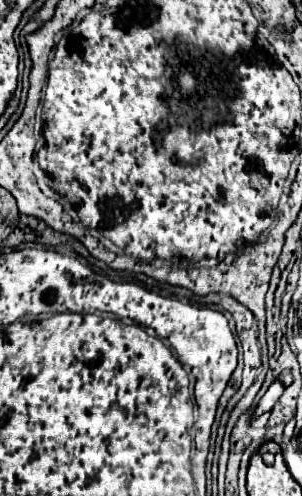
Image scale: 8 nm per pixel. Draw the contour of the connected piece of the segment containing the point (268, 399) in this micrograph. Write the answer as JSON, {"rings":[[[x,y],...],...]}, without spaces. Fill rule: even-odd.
{"rings":[[[275,378],[275,380],[273,380],[273,384],[269,386],[269,390],[267,390],[267,392],[263,394],[263,398],[259,400],[257,410],[255,410],[253,418],[255,418],[255,416],[259,416],[259,414],[263,414],[263,412],[267,412],[267,410],[271,410],[271,408],[275,406],[275,402],[281,398],[283,390],[285,390],[285,384],[283,384],[279,378]]]}

